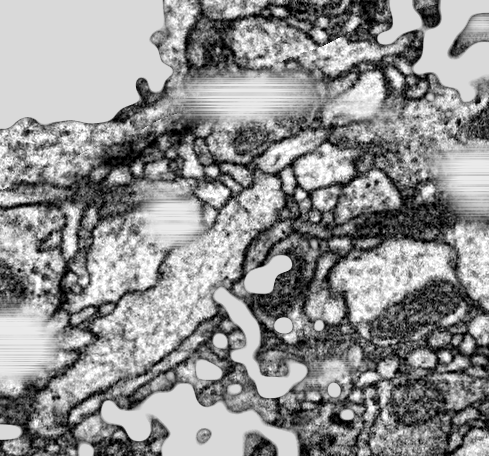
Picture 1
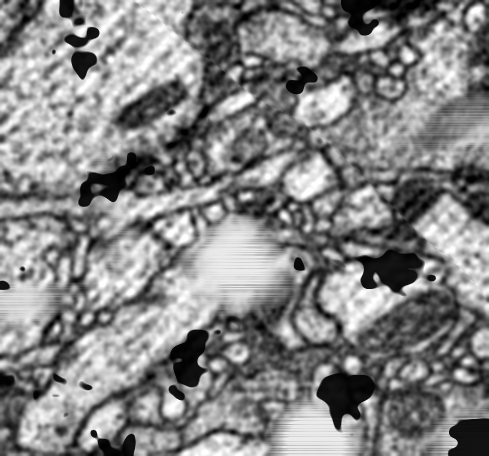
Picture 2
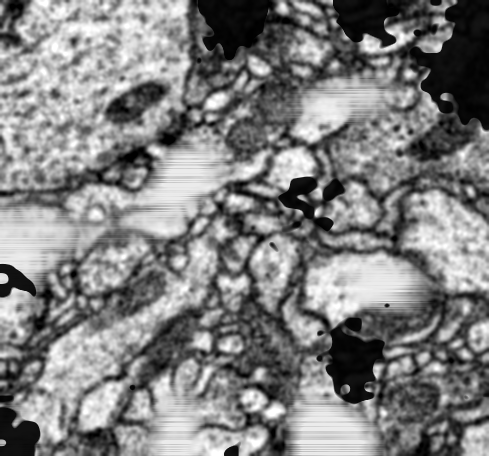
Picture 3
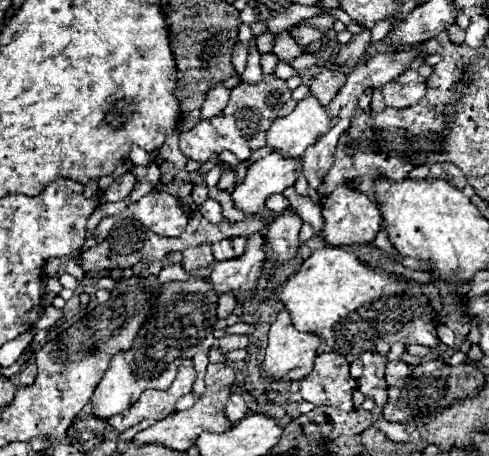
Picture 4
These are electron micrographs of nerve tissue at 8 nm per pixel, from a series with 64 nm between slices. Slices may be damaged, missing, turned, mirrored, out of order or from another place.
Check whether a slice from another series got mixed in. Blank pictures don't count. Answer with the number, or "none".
none

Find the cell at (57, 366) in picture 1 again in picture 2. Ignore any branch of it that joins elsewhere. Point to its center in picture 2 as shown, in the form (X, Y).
(43, 375)

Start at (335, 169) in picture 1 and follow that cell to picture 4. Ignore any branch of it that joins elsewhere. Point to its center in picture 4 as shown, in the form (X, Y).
(273, 174)

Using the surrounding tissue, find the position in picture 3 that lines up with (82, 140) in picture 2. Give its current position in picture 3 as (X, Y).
(73, 132)

